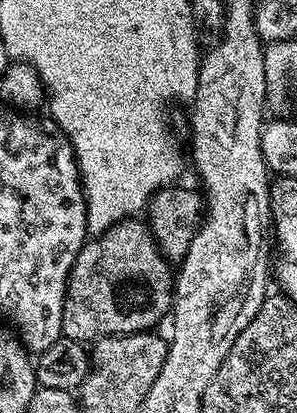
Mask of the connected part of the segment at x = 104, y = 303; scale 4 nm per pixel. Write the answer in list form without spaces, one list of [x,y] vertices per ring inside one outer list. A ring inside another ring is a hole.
[[[124,220],[84,245],[67,277],[63,337],[91,344],[106,335],[151,332],[173,310],[173,266],[163,259],[155,238],[139,223]]]

